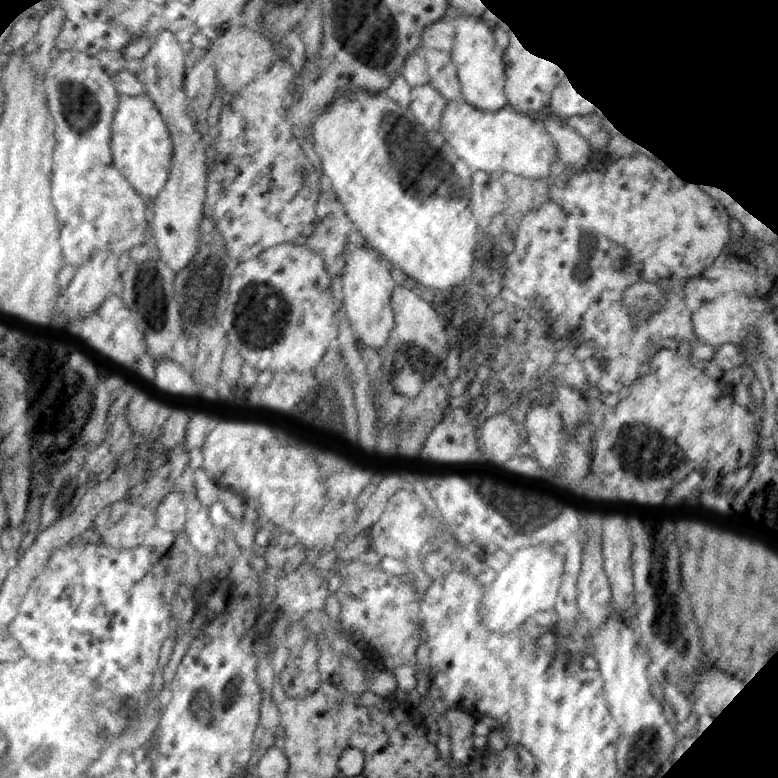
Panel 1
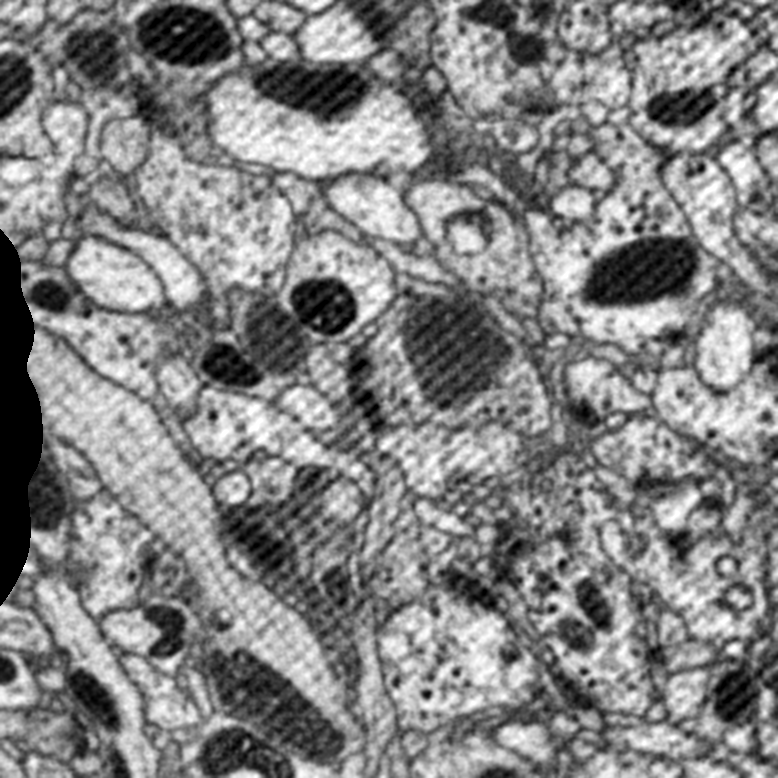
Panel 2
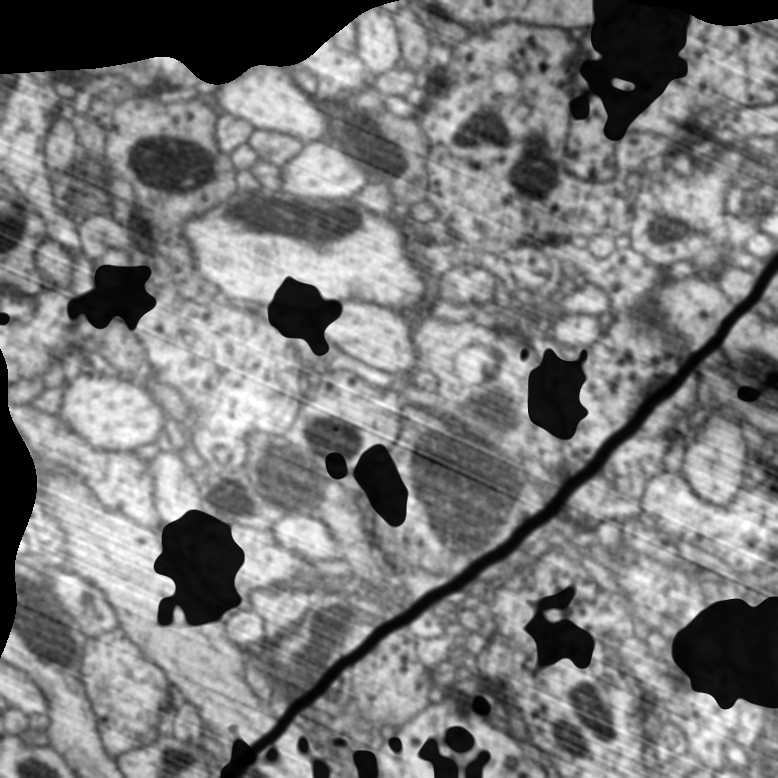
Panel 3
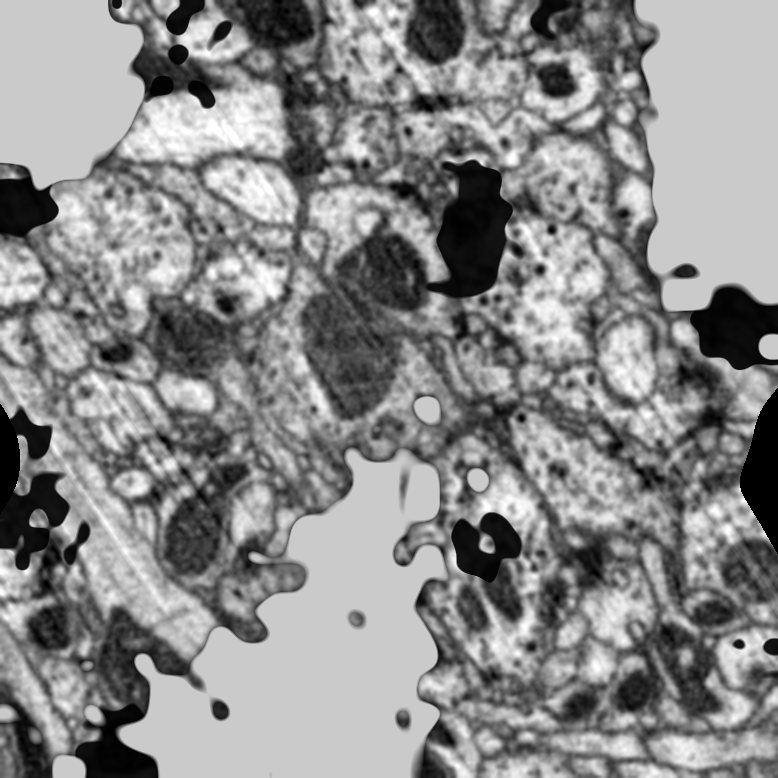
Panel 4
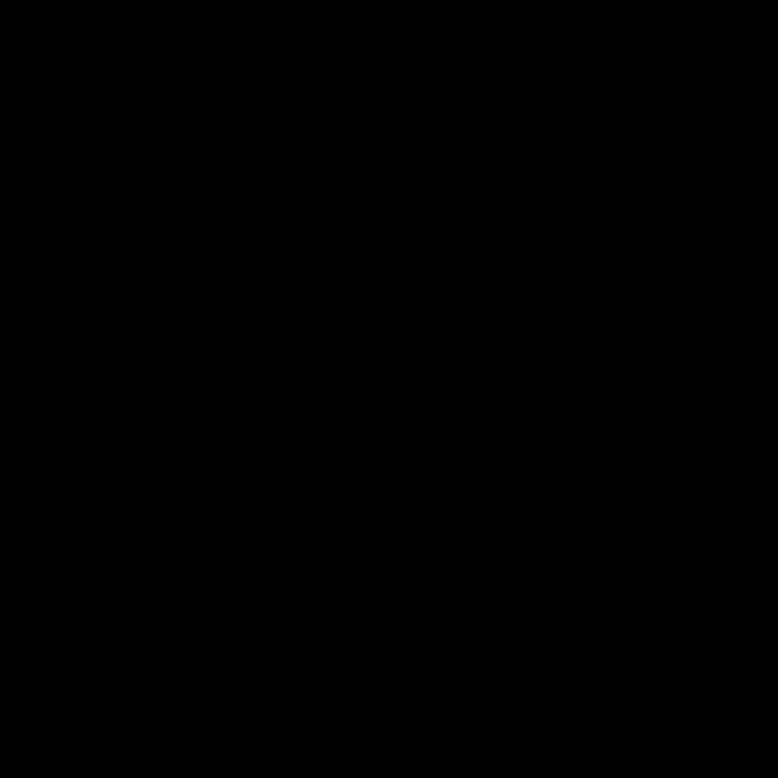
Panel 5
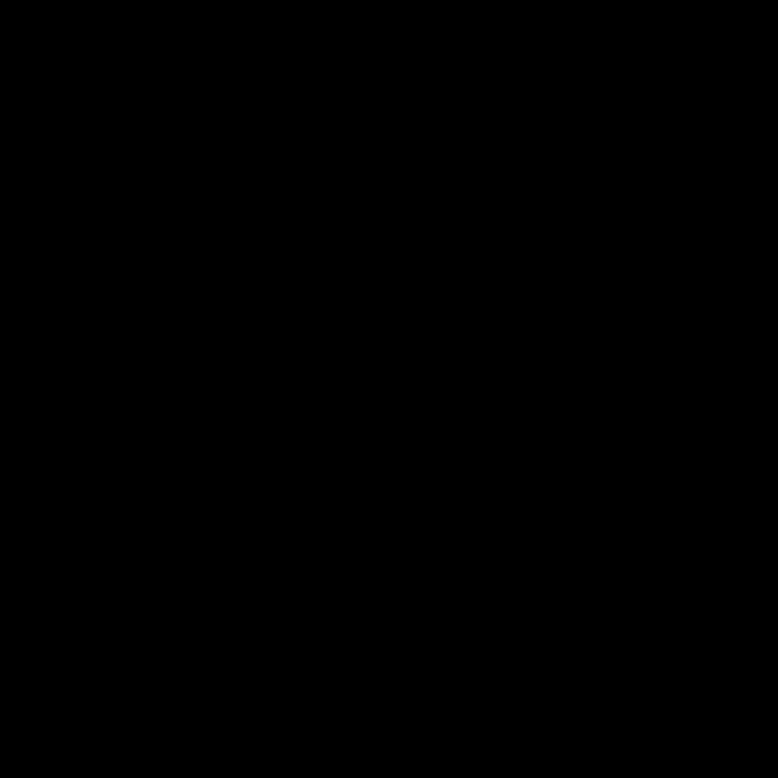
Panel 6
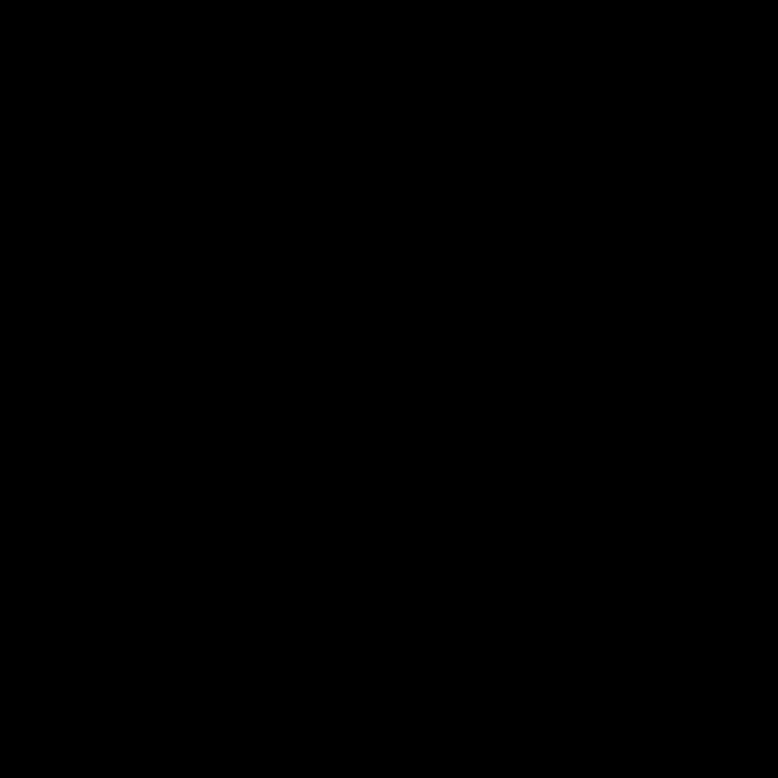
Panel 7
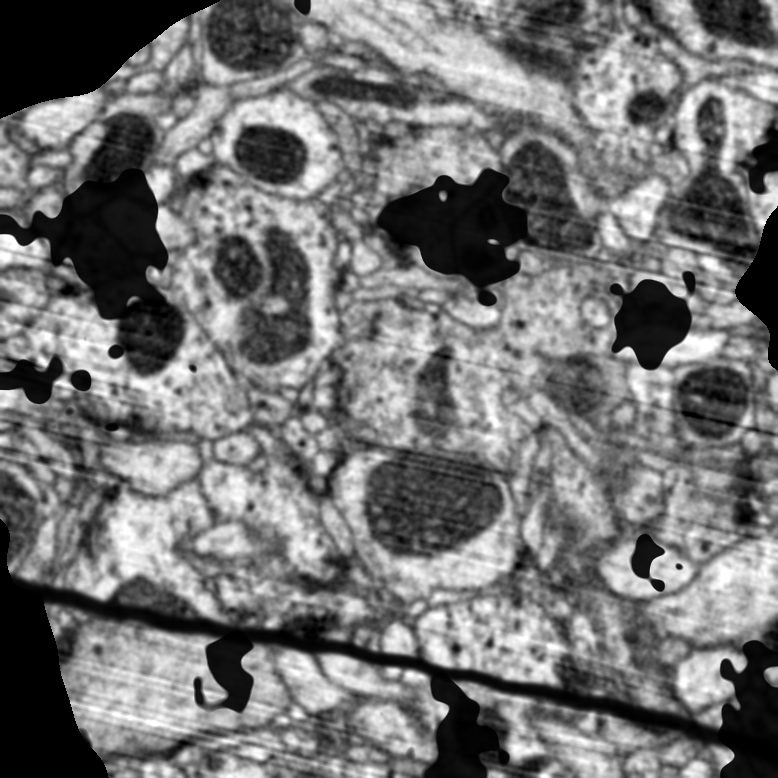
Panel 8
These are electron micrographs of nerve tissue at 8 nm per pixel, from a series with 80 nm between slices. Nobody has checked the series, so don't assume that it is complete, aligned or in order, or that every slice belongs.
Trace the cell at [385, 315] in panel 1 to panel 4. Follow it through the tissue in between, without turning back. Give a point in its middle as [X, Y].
[262, 190]

